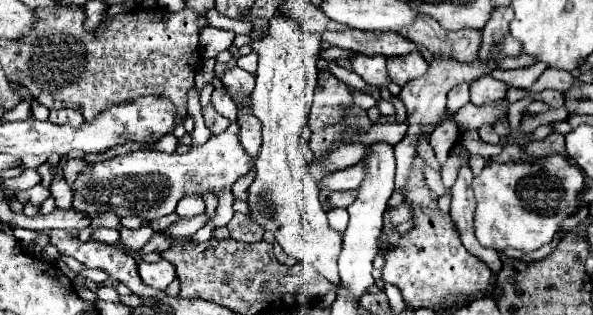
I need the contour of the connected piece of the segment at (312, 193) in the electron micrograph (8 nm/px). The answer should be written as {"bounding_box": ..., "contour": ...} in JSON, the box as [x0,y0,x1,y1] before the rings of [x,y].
{"bounding_box":[233,17,342,287],"contour":[[[272,17],[270,31],[264,39],[252,41],[247,35],[236,34],[233,45],[237,48],[250,45],[258,53],[252,109],[262,123],[264,143],[254,167],[256,179],[248,189],[246,201],[252,209],[252,219],[276,235],[284,253],[292,255],[296,261],[308,261],[322,277],[338,287],[340,277],[336,259],[342,245],[342,233],[328,225],[316,181],[308,177],[306,159],[300,151],[300,133],[318,85],[316,57],[320,41],[316,37],[306,37],[302,29],[298,29],[298,21],[290,21],[290,17]]]}

